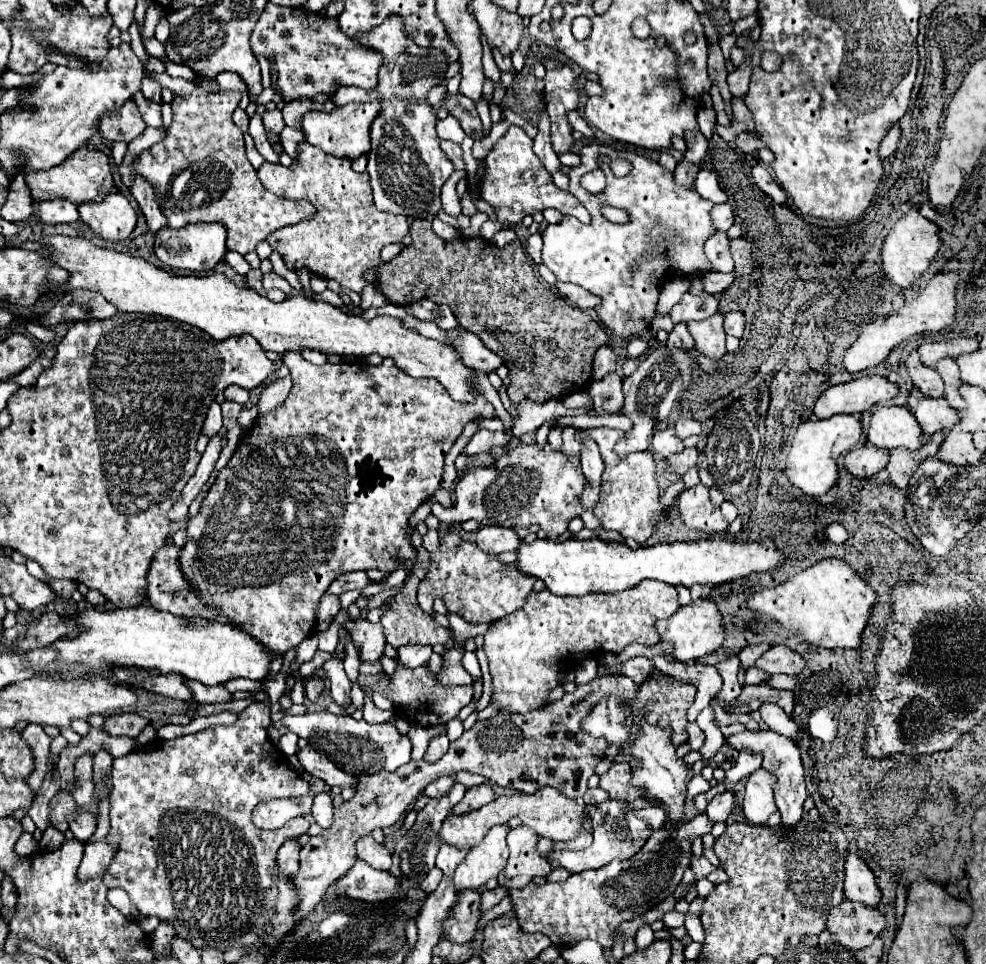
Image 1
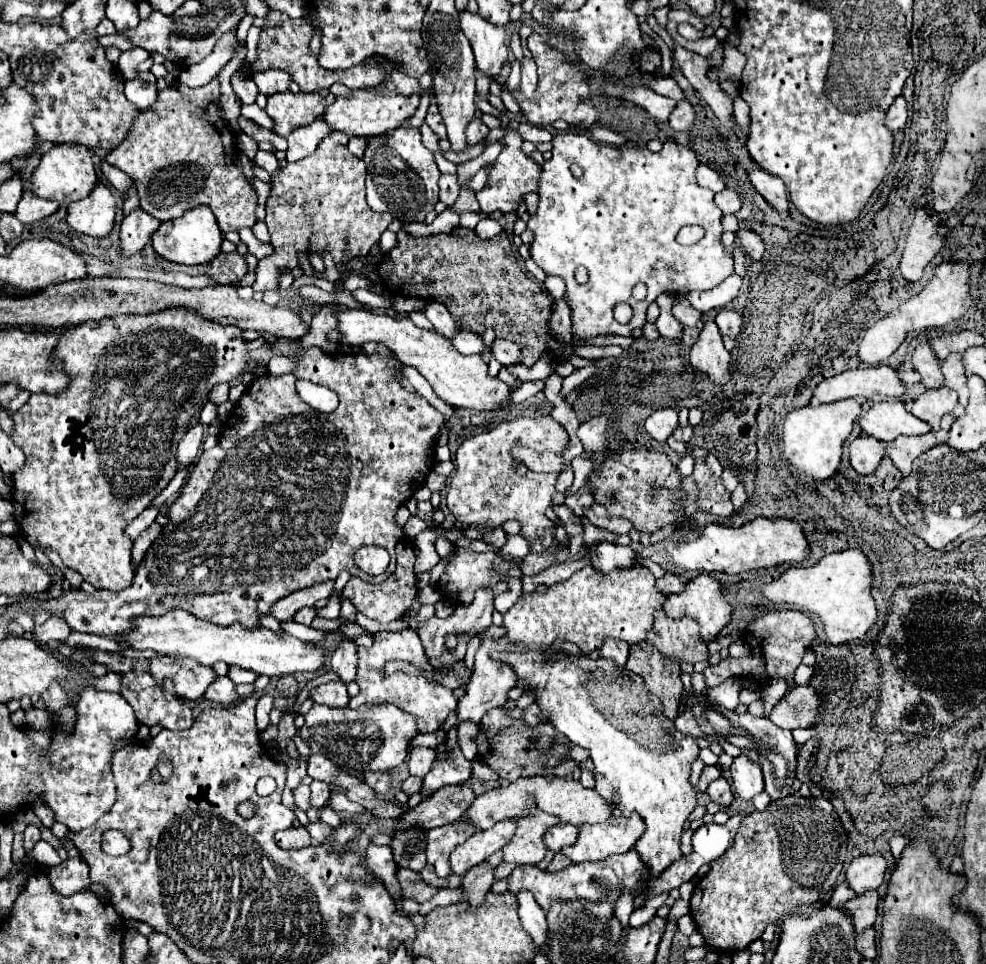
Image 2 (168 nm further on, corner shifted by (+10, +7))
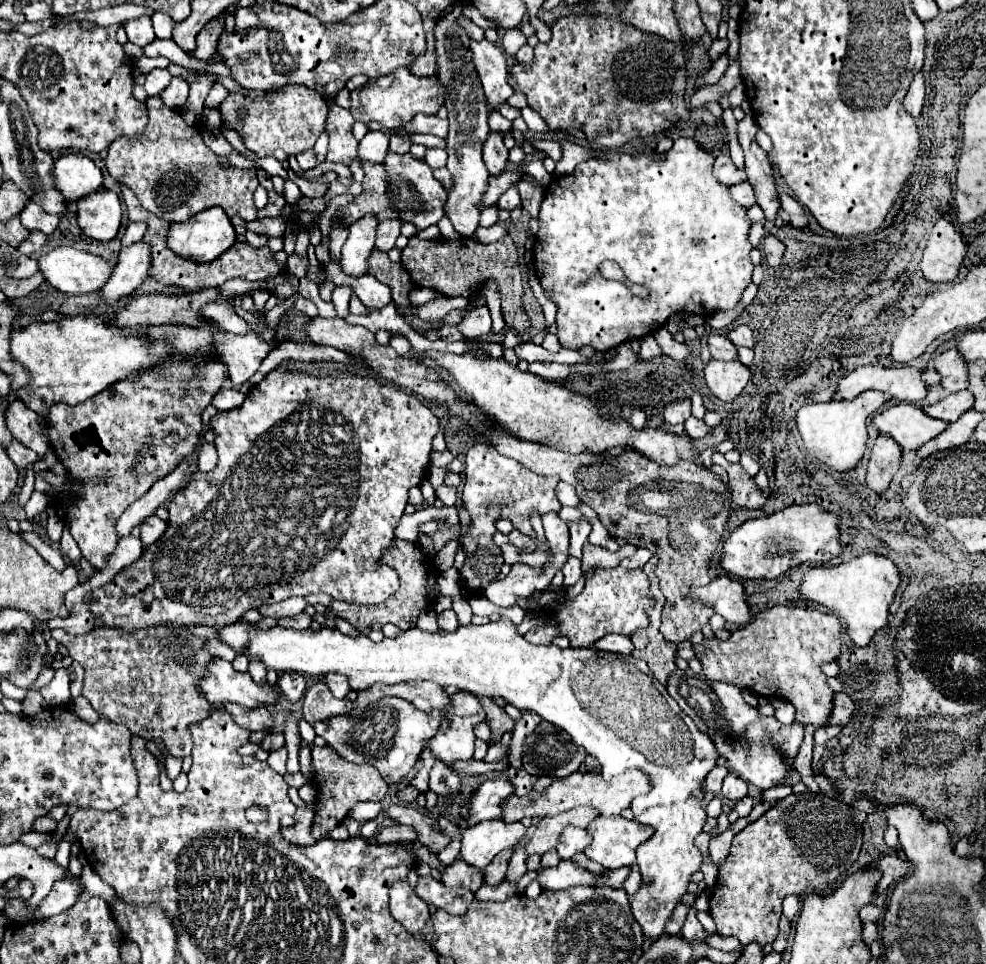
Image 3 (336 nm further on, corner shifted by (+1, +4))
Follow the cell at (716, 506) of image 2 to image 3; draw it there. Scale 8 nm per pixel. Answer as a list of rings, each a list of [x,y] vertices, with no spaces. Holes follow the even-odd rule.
[[[714,453],[712,461],[722,465],[728,475],[730,475],[730,491],[732,491],[732,501],[738,507],[746,507],[746,509],[760,509],[766,503],[766,495],[760,491],[760,487],[754,483],[754,477],[750,477],[740,463],[728,463],[724,459],[724,455]]]

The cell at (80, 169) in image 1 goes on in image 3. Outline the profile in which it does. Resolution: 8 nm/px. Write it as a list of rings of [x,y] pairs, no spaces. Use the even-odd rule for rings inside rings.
[[[82,153],[62,155],[54,163],[54,179],[66,201],[78,201],[102,187],[102,171]]]

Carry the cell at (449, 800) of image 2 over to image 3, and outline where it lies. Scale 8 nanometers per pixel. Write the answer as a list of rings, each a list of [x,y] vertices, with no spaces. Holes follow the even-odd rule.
[[[394,823],[394,825],[390,825],[390,827],[380,829],[374,839],[376,839],[378,843],[404,843],[404,841],[412,843],[412,841],[416,841],[416,831],[414,831],[412,827],[408,827],[408,825],[398,825],[398,823]]]

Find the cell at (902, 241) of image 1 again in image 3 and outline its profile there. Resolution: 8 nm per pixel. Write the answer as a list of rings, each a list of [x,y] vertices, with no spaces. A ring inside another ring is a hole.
[[[940,219],[934,225],[934,231],[928,239],[924,257],[922,257],[922,273],[928,281],[954,281],[958,269],[968,253],[968,247],[962,241],[962,235],[954,229],[954,225],[946,219]]]

